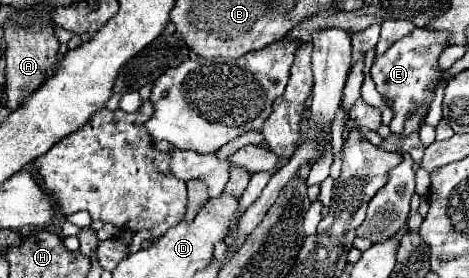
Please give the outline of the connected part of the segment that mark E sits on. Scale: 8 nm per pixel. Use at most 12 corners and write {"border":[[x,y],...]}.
{"border":[[415,28],[371,66],[393,134],[435,98],[451,32]]}

